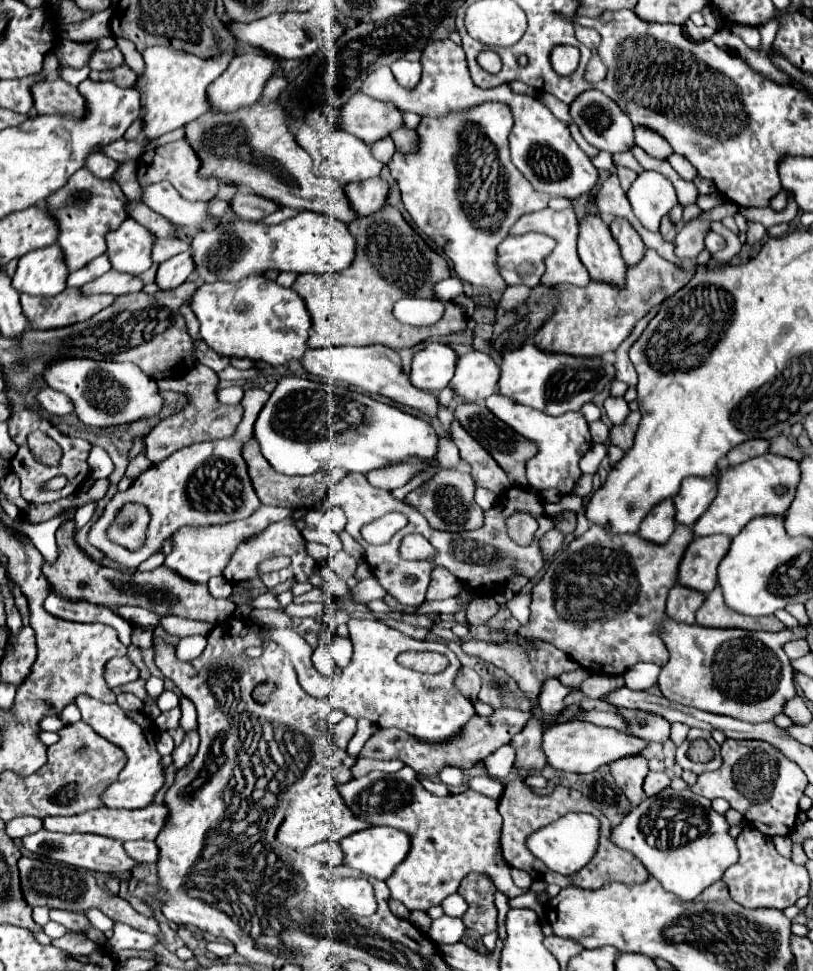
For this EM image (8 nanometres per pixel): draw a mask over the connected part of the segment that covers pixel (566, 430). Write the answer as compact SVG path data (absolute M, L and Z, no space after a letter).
M495 393L487 399L487 409L499 417L503 423L507 423L513 431L523 435L525 439L533 441L537 445L537 455L527 461L527 481L531 487L537 487L539 491L545 489L559 489L559 493L567 495L573 491L575 483L581 477L579 461L591 447L591 433L589 425L581 411L569 411L559 417L549 417L533 407L525 407L519 403L513 403L511 399L505 399L503 395Z

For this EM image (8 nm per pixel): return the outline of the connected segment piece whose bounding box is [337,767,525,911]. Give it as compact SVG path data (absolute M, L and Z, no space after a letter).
M403 767L397 773L371 771L359 779L337 785L337 789L357 819L363 819L371 825L395 827L409 835L409 853L387 879L391 899L401 901L409 911L427 911L431 905L441 905L447 895L457 891L463 877L473 871L487 873L495 881L497 889L507 897L525 893L525 889L515 887L511 879L511 867L501 853L499 841L503 819L497 811L495 799L471 789L457 795L437 797L419 783L417 773L411 767Z

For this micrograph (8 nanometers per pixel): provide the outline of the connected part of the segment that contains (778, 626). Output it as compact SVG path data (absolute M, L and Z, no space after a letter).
M715 587L703 601L697 611L697 623L701 627L715 627L715 629L763 629L763 631L781 631L785 625L775 617L745 617L725 607L721 589Z

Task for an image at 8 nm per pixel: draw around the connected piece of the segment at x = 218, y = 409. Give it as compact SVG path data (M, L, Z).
M197 365L193 371L189 371L189 375L181 377L181 379L163 379L163 381L157 381L157 385L159 385L163 391L169 391L169 389L171 389L171 391L185 391L187 395L191 395L191 401L189 401L189 405L187 405L181 413L163 419L163 421L145 437L147 457L151 459L151 463L159 463L159 461L167 459L171 453L175 453L175 451L179 451L179 449L183 449L183 447L187 447L187 445L233 435L237 423L241 421L243 407L241 407L241 405L221 405L221 403L217 401L217 395L215 395L217 383L219 383L217 373L211 371L211 369L205 367L205 365Z

